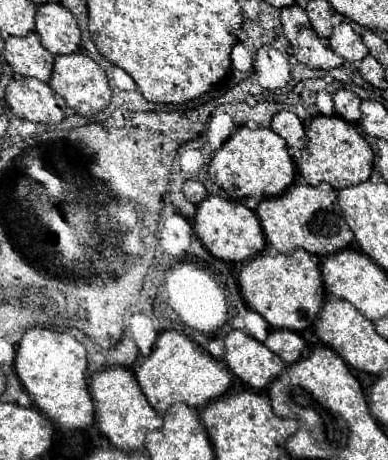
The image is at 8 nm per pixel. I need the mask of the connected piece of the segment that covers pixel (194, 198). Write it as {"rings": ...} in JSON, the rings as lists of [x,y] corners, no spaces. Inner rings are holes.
{"rings":[[[185,180],[185,186],[183,186],[183,192],[185,192],[185,198],[193,204],[201,202],[205,196],[207,196],[207,190],[203,188],[201,182],[197,180]]]}

